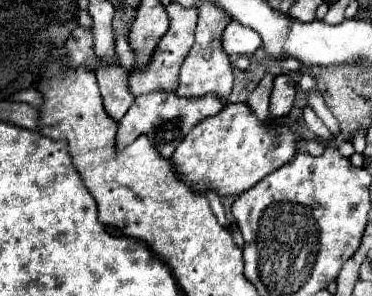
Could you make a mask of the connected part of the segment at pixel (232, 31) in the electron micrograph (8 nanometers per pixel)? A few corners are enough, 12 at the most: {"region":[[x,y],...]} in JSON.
{"region":[[240,23],[222,33],[228,55],[252,55],[260,35]]}

